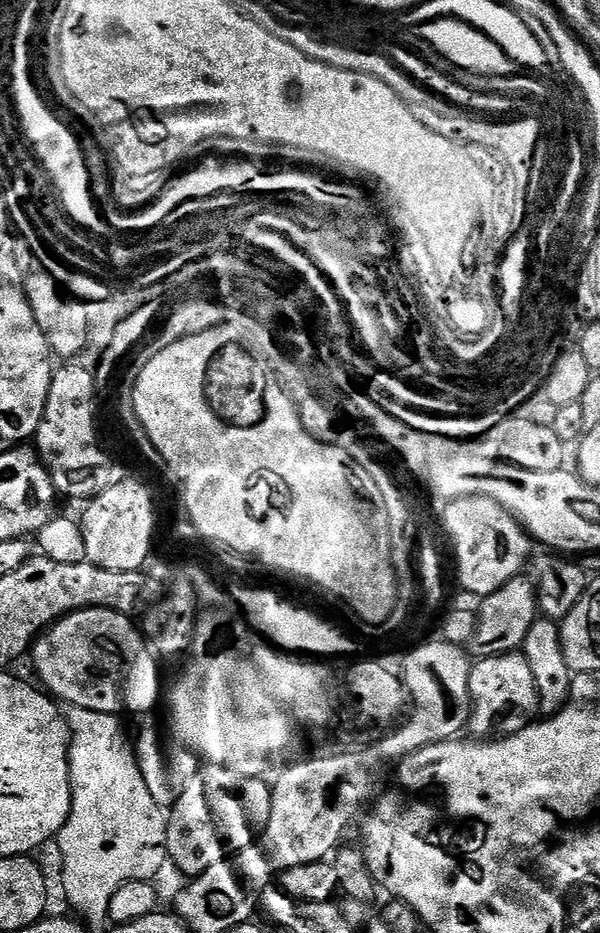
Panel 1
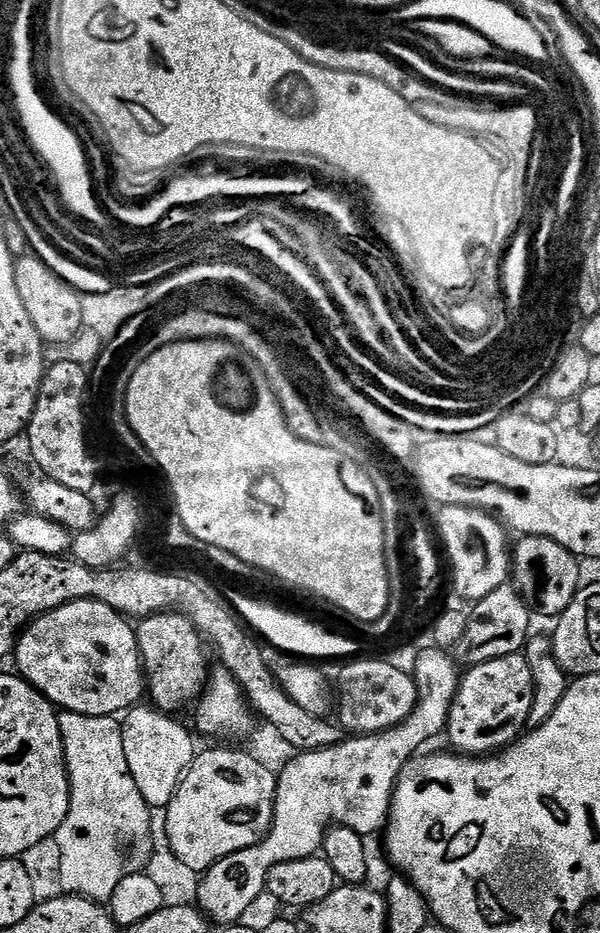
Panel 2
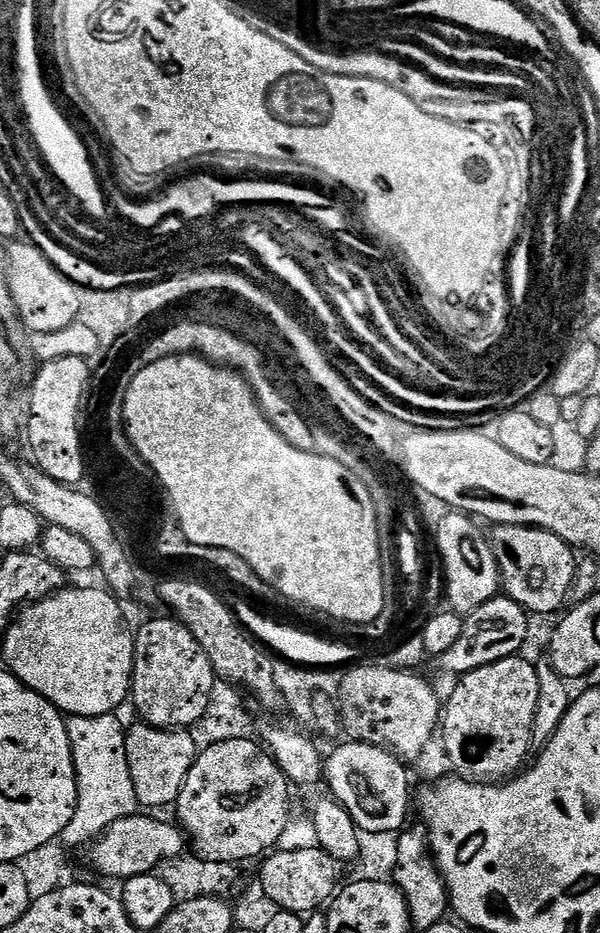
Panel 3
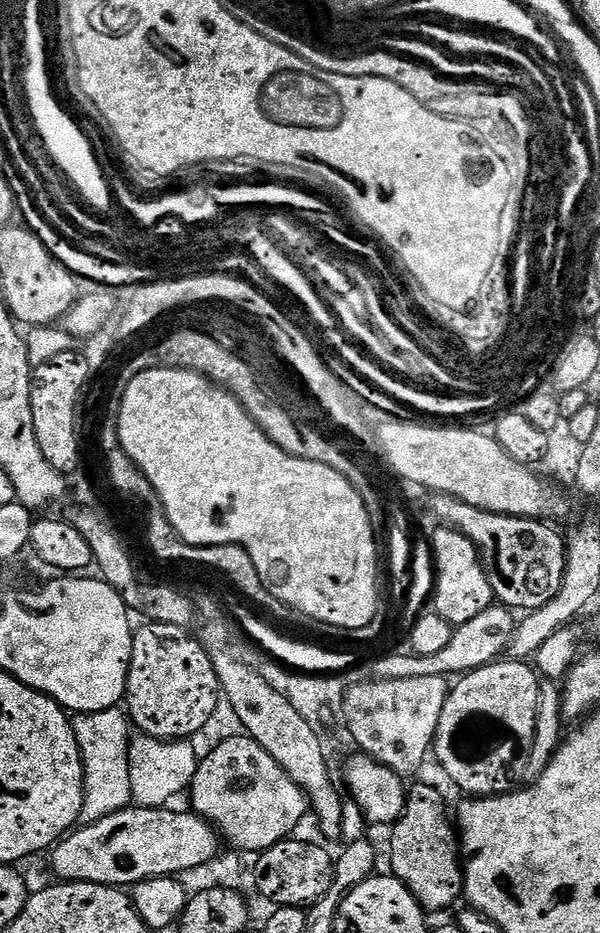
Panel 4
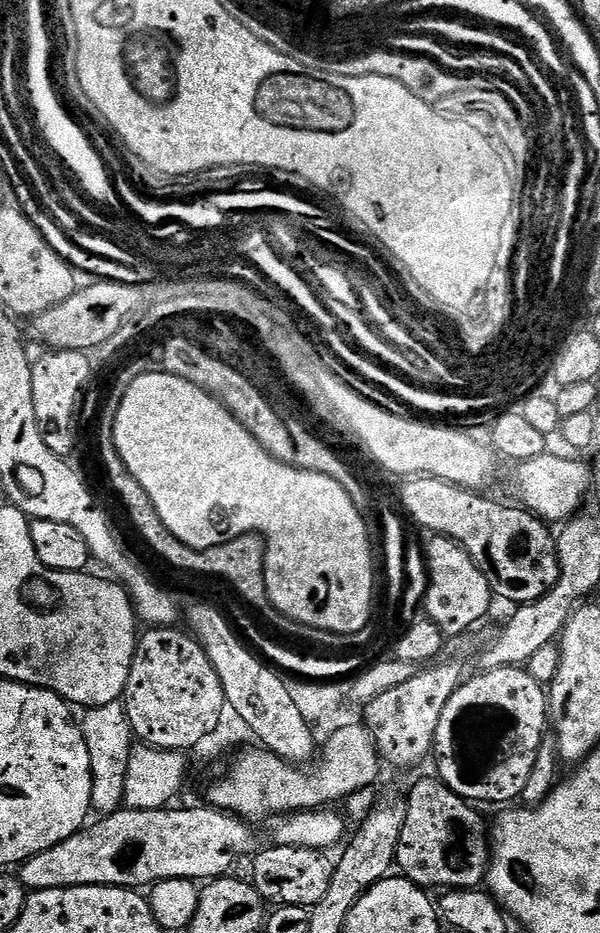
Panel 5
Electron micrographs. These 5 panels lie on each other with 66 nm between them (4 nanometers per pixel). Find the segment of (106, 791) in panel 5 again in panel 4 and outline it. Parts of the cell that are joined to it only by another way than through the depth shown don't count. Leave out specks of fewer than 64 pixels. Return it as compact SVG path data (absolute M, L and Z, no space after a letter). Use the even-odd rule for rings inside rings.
M117 706L101 712L81 712L73 715L71 722L84 759L84 805L79 823L93 824L132 804L128 761L130 717L123 707Z

